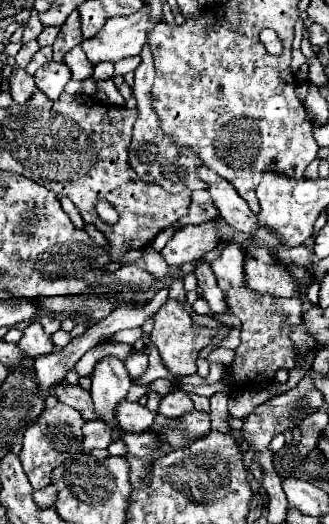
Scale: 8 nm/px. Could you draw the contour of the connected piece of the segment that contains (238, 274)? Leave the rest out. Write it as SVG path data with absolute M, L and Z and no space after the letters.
M226 240L226 250L222 256L212 262L218 286L228 292L234 286L246 286L244 282L244 252L236 240Z

